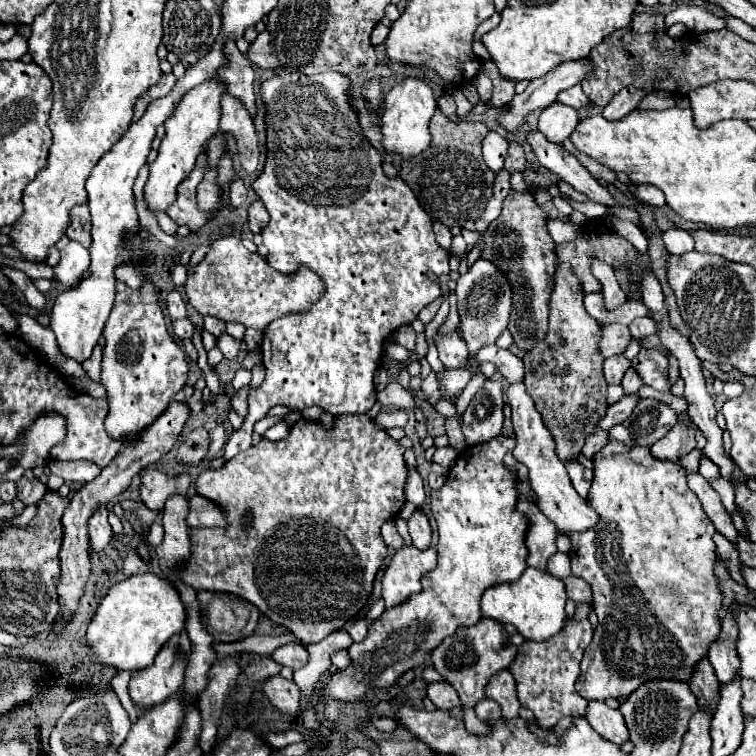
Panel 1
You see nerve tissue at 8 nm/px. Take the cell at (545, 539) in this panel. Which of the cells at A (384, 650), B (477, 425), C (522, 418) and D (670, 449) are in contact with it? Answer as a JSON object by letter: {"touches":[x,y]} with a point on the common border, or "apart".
{"A":{"touches":[528,524]},"B":"apart","C":{"touches":[547,517]},"D":"apart"}

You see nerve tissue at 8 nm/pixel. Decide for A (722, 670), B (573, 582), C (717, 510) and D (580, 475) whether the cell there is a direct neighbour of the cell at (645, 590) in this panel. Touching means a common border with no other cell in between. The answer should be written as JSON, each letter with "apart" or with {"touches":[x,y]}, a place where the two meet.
{"A":{"touches":[716,638]},"B":{"touches":[586,581]},"C":{"touches":[699,502]},"D":{"touches":[591,484]}}

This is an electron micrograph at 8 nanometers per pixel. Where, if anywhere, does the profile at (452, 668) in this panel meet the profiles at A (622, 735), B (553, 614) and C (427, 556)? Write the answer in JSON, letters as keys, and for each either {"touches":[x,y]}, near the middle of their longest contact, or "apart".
{"A":"apart","B":{"touches":[493,619]},"C":"apart"}

